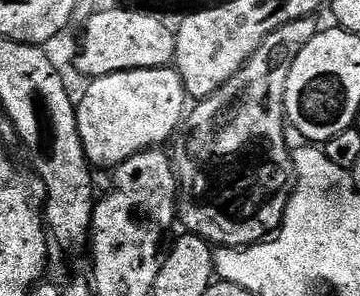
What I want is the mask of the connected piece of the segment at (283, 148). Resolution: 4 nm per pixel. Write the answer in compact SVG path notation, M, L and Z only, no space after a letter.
M304 16L267 34L255 54L219 90L192 105L183 124L185 141L178 146L177 156L175 152L172 157L173 173L177 175L176 219L186 233L201 236L208 244L222 248L248 248L272 237L281 227L293 176L291 148L285 145L287 117L282 93L299 50L318 34L319 25L315 21L313 16Z

